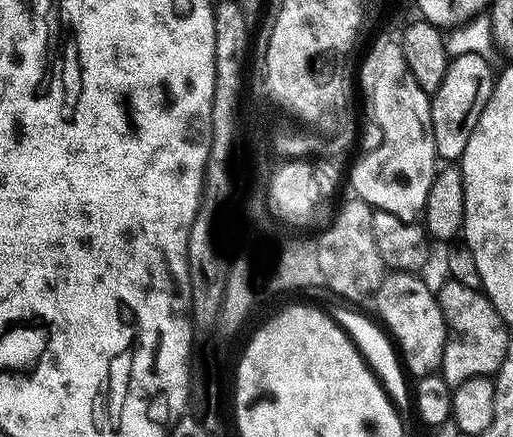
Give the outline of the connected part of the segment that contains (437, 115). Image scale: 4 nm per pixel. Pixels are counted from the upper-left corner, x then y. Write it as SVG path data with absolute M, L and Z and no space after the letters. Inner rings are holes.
M481 54L452 55L447 61L441 86L430 93L433 142L436 157L440 161L462 161L469 134L473 134L473 126L477 126L477 118L481 118L481 110L485 110L485 102L489 102L491 92L495 89L495 76L489 61L487 56Z

